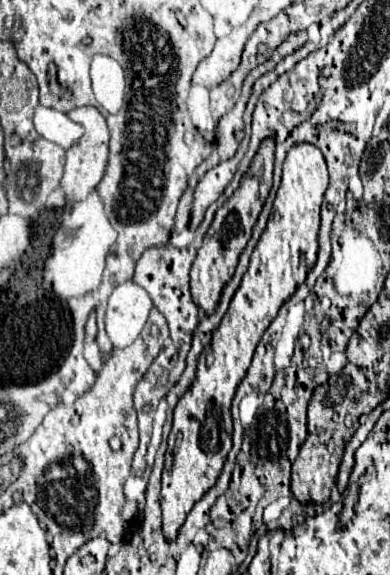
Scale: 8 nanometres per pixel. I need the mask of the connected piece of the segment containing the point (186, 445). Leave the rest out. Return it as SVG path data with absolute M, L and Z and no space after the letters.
M297 143L289 149L283 163L283 177L273 201L273 211L261 233L249 267L235 291L225 317L213 333L215 361L211 365L201 357L195 371L195 381L181 395L173 411L173 427L165 451L165 467L161 477L161 509L163 509L163 533L169 541L177 537L189 509L213 487L217 481L225 457L231 449L231 399L235 395L253 349L261 339L261 333L275 319L279 307L295 293L297 285L305 281L311 259L317 257L317 229L319 209L323 193L327 189L329 175L323 153L311 143Z

